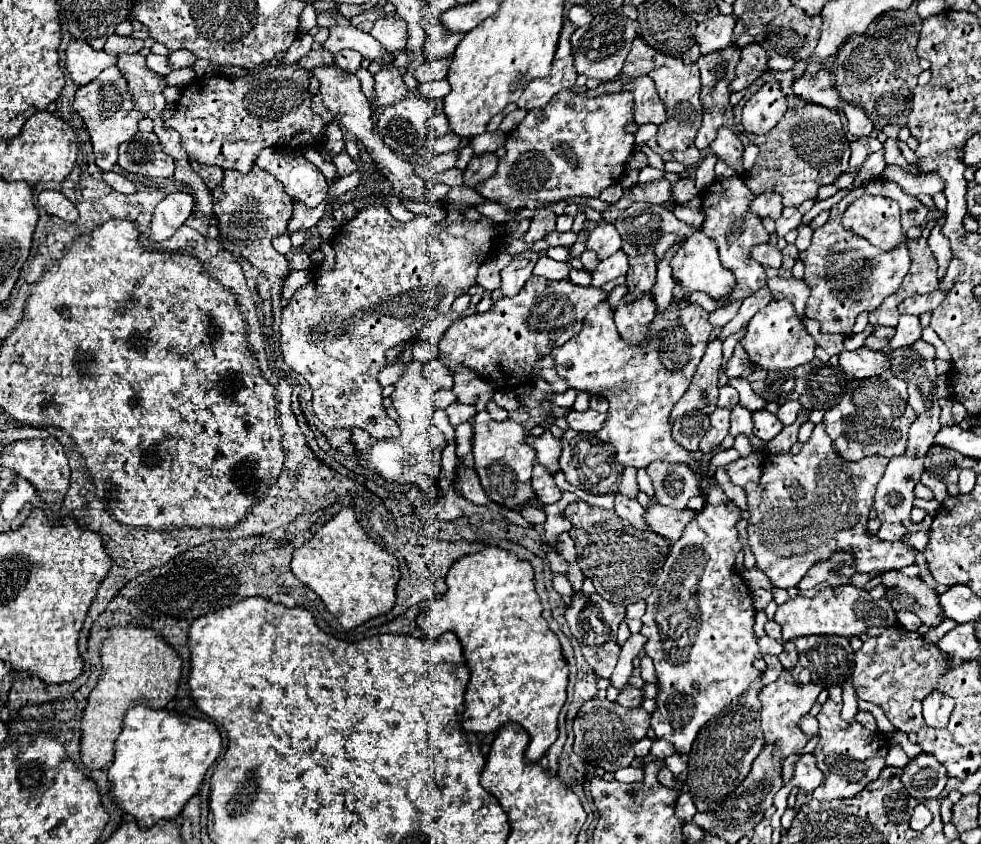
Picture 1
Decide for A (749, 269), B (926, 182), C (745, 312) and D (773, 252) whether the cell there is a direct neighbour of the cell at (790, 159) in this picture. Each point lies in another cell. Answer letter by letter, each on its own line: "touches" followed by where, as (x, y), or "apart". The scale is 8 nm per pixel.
A: touches (747, 186)
B: apart
C: apart
D: apart

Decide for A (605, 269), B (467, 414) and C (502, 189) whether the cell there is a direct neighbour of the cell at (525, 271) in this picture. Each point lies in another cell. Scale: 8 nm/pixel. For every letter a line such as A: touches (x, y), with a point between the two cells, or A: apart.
A: apart
B: apart
C: apart

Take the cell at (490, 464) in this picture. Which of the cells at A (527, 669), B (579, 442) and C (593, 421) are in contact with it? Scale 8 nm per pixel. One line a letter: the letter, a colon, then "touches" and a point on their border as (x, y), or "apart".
A: apart
B: apart
C: apart

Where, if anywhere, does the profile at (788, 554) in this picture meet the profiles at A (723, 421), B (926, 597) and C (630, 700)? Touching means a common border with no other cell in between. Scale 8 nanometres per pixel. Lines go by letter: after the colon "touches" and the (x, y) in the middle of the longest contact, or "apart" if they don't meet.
A: apart
B: touches (889, 569)
C: apart

